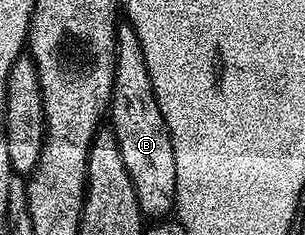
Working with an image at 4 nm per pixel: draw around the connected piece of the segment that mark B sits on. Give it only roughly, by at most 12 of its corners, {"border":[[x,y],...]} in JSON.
{"border":[[141,39],[115,40],[109,128],[144,218],[175,203],[177,163]]}

